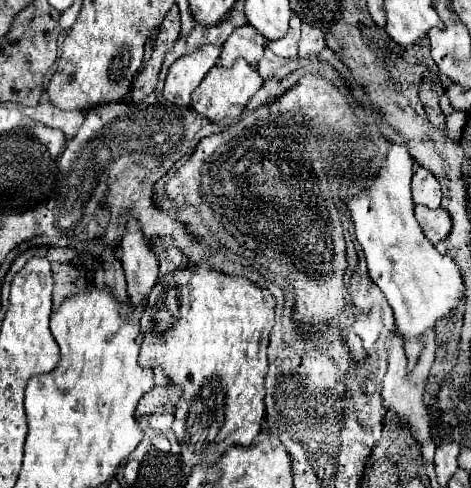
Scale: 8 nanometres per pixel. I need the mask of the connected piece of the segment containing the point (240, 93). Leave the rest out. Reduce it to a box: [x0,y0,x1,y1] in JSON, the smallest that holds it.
[191,59,263,127]

